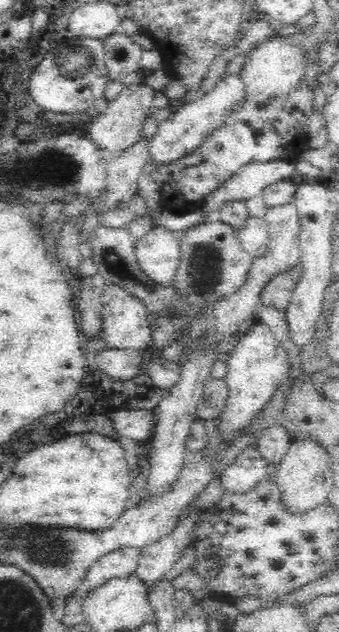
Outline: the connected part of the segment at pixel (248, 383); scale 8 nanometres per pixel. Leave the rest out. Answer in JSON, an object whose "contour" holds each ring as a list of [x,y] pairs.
{"contour":[[[259,320],[248,326],[247,330],[237,339],[234,349],[229,351],[226,362],[227,375],[223,379],[229,393],[222,413],[217,422],[213,424],[222,435],[231,434],[238,428],[246,427],[270,403],[273,393],[278,390],[280,385],[286,382],[290,365],[286,359],[284,346],[285,344]]]}

